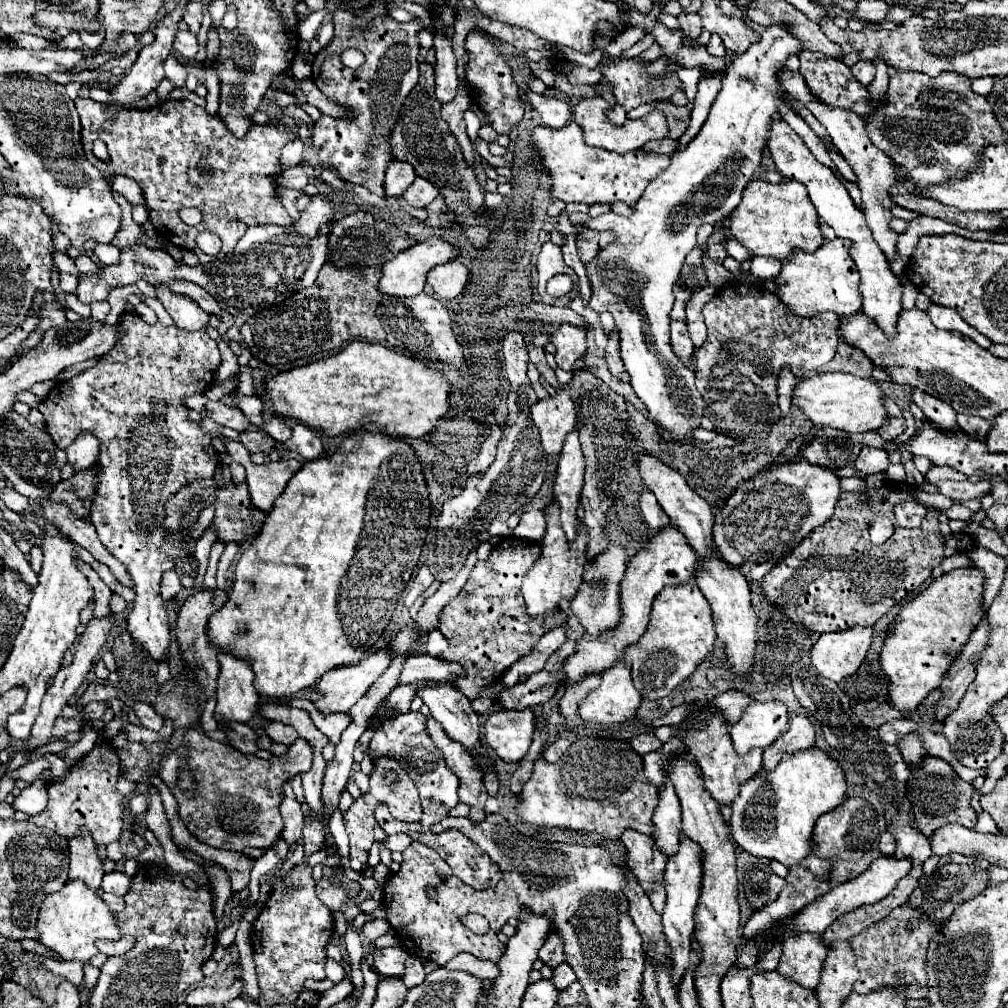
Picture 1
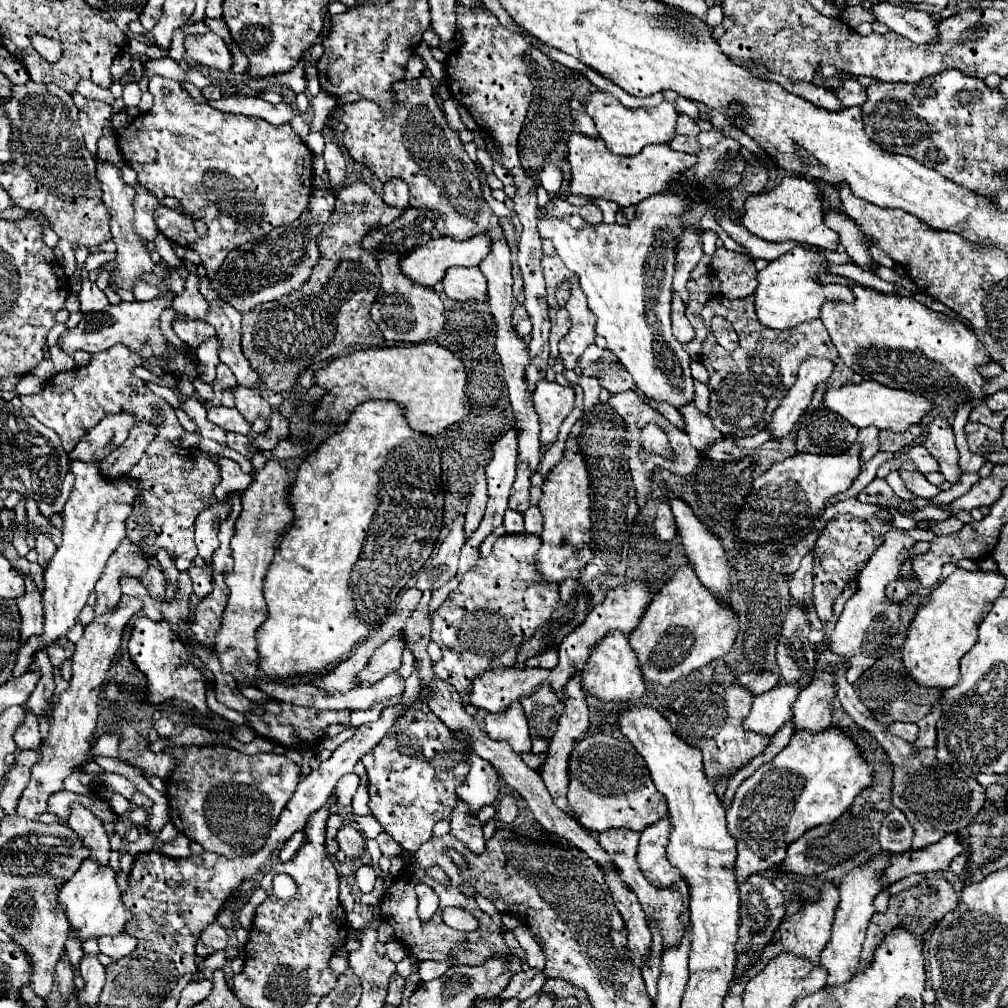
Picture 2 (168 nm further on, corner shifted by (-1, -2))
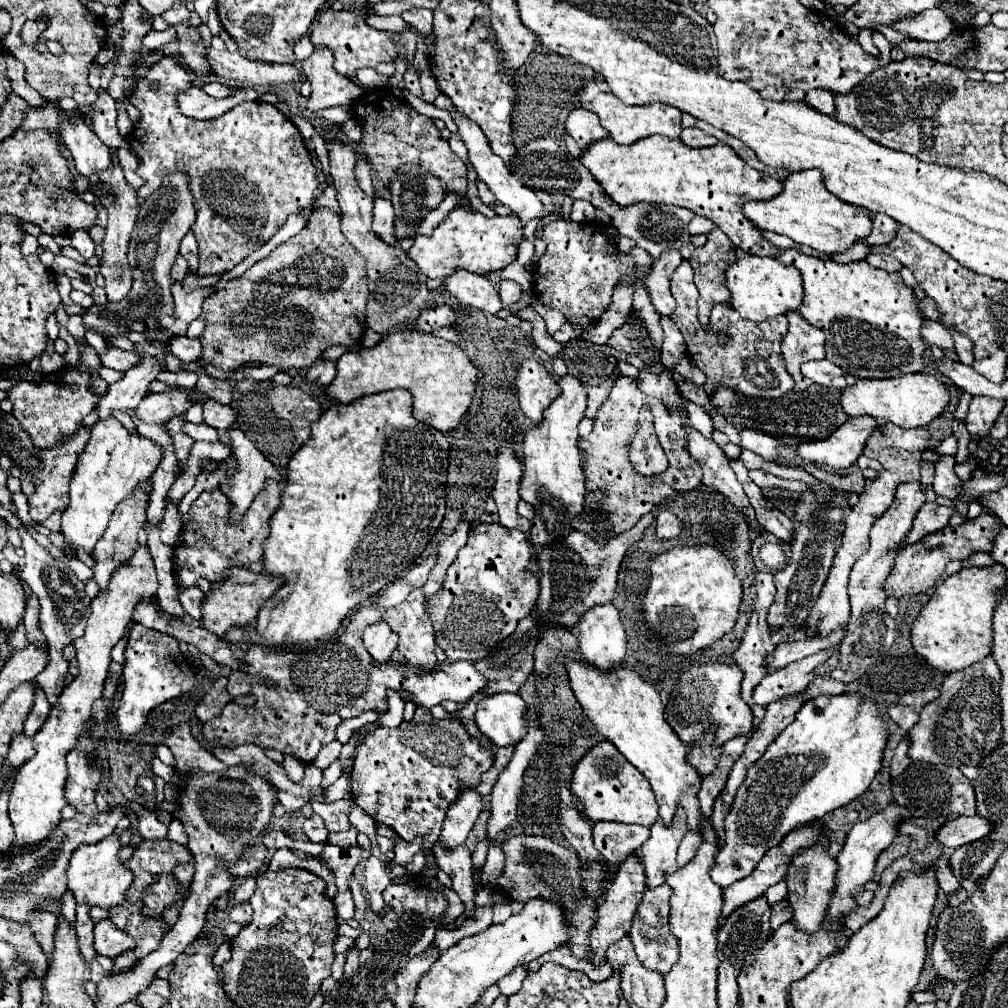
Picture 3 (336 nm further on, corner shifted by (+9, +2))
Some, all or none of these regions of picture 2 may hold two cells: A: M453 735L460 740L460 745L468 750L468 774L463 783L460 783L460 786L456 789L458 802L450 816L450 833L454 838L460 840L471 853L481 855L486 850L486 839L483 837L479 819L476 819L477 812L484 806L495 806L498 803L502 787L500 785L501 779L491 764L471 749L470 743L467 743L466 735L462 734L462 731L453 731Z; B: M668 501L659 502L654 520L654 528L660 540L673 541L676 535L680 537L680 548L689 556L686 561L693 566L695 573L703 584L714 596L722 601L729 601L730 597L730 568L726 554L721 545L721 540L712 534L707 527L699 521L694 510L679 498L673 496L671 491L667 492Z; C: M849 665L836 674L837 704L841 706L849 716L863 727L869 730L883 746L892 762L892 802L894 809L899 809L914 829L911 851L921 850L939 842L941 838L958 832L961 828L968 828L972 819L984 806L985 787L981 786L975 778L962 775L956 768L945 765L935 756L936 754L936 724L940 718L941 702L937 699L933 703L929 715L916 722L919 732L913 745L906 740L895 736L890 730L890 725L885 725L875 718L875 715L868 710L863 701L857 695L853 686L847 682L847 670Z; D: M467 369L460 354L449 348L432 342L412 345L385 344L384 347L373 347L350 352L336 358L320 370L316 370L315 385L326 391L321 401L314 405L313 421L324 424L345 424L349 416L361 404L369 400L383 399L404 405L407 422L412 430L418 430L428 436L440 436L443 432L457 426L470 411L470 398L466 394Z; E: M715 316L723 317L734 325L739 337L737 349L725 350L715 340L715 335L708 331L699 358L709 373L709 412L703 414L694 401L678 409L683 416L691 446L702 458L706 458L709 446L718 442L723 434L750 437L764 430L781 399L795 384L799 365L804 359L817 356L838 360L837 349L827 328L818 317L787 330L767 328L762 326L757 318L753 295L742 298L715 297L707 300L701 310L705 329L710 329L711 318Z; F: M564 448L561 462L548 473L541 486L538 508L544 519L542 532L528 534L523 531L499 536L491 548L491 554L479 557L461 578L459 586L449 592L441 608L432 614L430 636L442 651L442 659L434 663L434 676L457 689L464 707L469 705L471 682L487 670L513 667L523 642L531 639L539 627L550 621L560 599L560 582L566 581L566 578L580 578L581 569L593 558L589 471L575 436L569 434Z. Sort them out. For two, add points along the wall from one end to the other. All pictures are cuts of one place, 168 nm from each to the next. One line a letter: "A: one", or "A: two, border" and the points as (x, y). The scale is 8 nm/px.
A: two, border (458, 801), (461, 800), (466, 805), (468, 813), (475, 818)
B: two, border (668, 501), (674, 518), (678, 534)
C: two, border (912, 745), (911, 747), (914, 750), (934, 747)
D: one
E: two, border (708, 412), (712, 423), (723, 433)
F: two, border (540, 533), (540, 545), (535, 554), (535, 568), (542, 579), (554, 581), (558, 584)

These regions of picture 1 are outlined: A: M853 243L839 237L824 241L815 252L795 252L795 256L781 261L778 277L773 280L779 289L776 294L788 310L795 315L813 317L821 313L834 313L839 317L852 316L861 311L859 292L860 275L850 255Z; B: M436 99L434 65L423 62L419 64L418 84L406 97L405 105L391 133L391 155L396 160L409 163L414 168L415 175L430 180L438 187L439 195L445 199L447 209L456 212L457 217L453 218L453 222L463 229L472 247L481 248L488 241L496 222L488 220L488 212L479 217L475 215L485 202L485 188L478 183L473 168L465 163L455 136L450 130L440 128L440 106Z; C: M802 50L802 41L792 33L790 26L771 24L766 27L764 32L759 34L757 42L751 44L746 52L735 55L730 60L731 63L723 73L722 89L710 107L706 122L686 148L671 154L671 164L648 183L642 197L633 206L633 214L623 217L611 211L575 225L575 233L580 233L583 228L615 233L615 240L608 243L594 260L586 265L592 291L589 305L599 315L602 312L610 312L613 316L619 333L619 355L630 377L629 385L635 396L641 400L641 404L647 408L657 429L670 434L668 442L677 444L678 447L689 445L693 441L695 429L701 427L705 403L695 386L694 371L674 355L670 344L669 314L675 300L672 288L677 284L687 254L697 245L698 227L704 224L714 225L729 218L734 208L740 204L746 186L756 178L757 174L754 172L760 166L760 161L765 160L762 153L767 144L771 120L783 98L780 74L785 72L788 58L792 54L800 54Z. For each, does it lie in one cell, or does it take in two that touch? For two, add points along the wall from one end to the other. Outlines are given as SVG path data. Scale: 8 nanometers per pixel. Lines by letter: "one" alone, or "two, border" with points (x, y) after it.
A: one
B: one
C: one

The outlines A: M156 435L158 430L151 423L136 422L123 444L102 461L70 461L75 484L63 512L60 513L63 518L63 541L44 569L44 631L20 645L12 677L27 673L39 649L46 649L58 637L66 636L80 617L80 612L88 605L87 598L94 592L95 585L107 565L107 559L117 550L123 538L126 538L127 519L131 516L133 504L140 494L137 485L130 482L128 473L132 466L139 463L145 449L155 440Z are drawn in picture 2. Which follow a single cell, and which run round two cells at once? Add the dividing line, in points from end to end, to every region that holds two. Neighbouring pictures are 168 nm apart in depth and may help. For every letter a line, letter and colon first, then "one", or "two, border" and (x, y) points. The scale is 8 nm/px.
A: two, border (102, 461), (100, 471), (107, 478), (114, 478), (127, 473)

